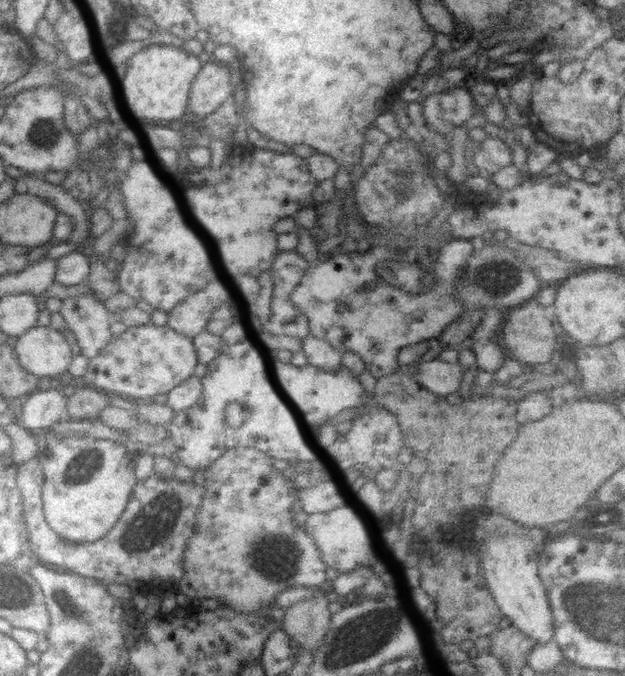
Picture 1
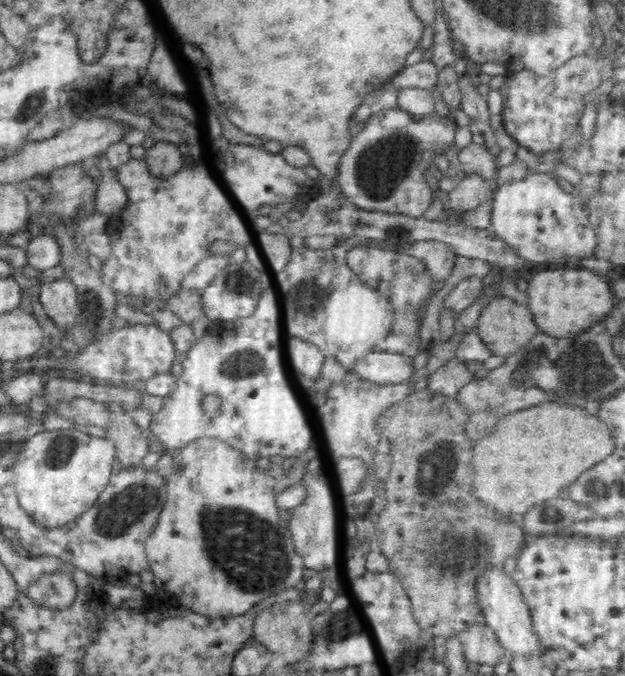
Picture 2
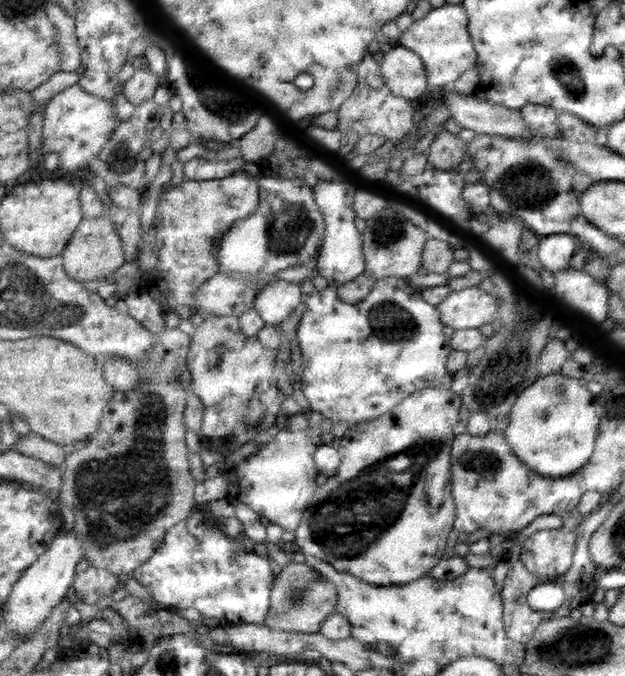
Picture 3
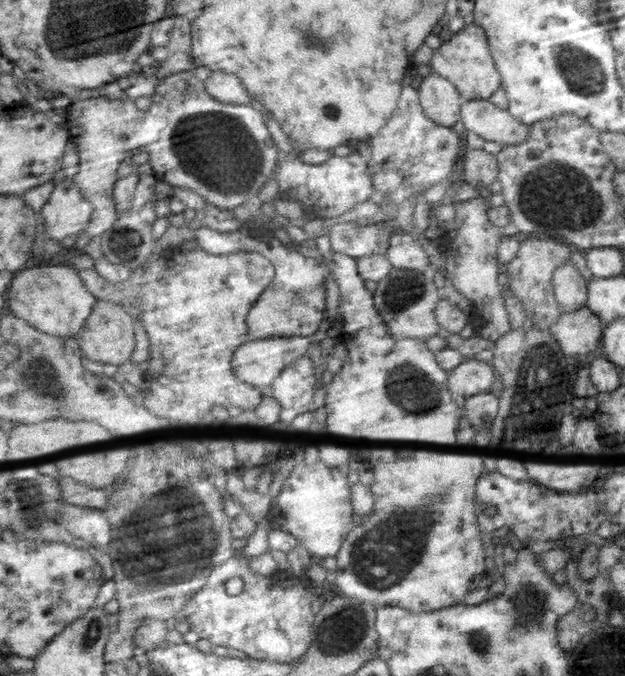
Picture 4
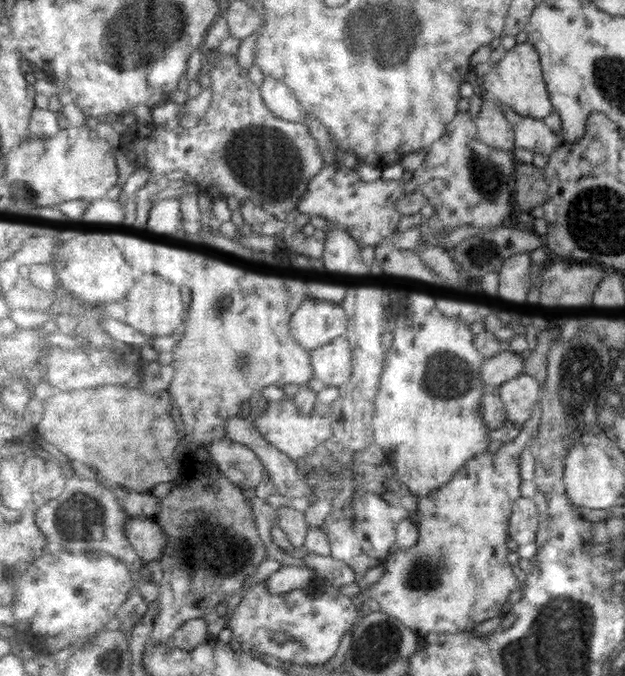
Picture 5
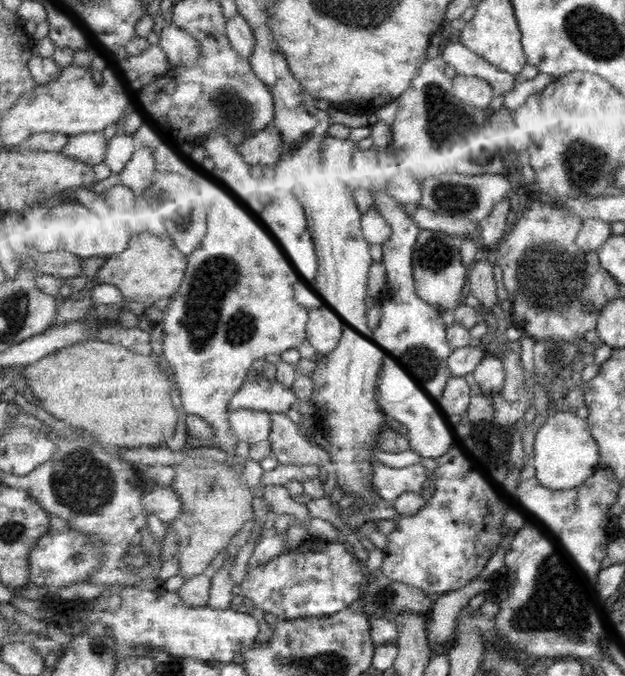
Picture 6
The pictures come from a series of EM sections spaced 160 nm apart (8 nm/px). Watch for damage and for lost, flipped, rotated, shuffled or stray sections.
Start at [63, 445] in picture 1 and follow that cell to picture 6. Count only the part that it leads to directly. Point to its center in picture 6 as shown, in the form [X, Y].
[567, 457]

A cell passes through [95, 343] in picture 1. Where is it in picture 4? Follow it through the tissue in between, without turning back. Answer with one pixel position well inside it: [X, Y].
[572, 289]

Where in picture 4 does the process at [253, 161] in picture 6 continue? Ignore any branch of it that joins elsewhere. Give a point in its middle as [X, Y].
[339, 185]

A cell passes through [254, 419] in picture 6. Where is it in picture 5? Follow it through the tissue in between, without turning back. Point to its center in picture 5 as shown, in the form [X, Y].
[237, 463]

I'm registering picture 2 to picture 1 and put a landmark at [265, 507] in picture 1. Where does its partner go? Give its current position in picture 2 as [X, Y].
[243, 497]

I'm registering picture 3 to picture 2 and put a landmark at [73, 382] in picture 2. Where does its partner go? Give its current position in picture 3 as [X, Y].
[553, 331]

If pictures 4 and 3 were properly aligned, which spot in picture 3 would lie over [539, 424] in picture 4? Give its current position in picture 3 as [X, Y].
[526, 354]

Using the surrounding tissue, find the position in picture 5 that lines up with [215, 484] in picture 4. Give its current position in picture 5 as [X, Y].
[254, 498]

